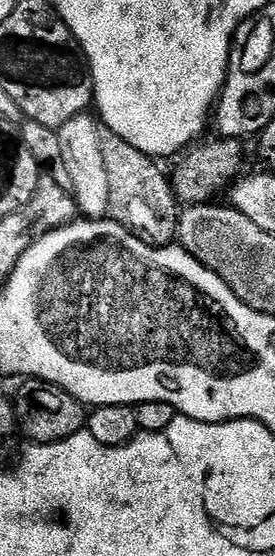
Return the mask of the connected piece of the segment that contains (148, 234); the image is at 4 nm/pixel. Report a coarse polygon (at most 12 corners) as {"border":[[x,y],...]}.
{"border":[[105,128],[109,217],[156,246],[180,203],[155,159]]}

